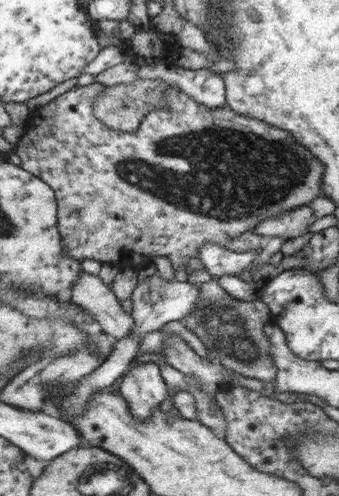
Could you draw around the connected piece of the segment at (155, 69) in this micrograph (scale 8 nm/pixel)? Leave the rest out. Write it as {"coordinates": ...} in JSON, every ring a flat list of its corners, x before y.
{"coordinates":[[159,63,140,66,137,78,165,81,176,85,195,101,211,109,226,105,226,81,224,75,211,69,191,70]]}

